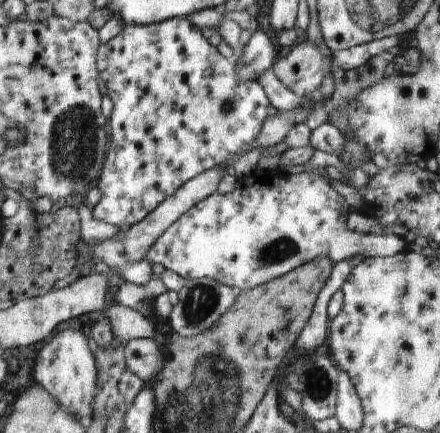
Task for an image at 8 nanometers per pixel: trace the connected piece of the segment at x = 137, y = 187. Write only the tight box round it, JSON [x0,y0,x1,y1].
[92,18,269,231]

